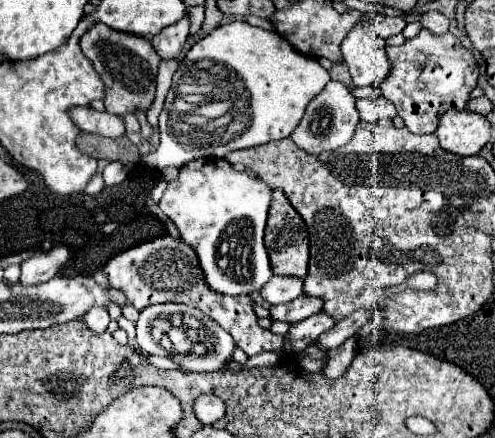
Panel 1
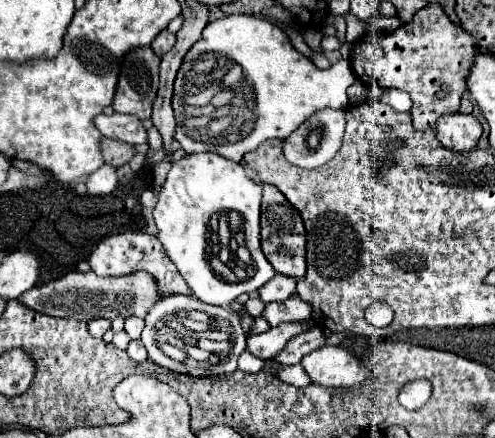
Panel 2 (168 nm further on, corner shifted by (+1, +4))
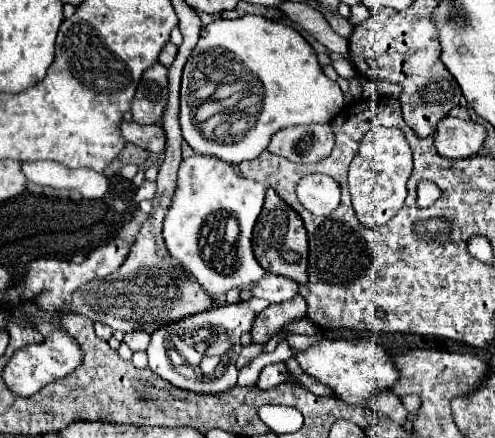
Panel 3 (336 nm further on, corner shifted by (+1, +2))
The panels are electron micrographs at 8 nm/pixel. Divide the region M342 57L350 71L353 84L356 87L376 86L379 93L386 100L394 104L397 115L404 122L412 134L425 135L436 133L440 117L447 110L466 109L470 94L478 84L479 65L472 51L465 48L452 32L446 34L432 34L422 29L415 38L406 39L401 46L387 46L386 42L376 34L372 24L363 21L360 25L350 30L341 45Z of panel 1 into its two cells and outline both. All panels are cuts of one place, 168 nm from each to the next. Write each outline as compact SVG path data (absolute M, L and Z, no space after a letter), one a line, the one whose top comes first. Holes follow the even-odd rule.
M363 21L360 25L350 30L341 45L342 57L350 71L353 84L356 87L376 86L390 76L391 64L387 57L387 44L376 34L372 24Z
M422 29L401 46L387 46L390 76L379 85L379 93L394 104L397 115L412 134L436 133L440 117L447 110L466 109L470 94L478 84L479 65L472 51L465 48L452 32L432 34Z

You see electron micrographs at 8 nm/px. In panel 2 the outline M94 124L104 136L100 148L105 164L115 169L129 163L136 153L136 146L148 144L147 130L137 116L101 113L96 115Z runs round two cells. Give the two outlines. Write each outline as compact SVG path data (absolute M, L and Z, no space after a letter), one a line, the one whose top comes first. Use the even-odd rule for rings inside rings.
M117 112L107 116L101 113L96 115L94 124L106 138L133 146L148 144L147 130L143 128L143 121L137 116Z
M106 137L102 138L100 148L105 164L115 169L129 163L136 153L136 146Z

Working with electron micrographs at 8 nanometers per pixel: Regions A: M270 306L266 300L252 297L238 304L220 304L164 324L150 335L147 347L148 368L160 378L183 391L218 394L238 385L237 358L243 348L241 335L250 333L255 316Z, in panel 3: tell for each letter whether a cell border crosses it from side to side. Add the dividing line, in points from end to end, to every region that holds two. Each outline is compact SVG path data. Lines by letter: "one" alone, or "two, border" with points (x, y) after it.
A: one

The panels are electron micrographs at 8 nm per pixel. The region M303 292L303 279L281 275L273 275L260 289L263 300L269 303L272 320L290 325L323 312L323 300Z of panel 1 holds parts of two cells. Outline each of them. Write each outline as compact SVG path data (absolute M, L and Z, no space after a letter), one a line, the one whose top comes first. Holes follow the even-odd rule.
M273 275L260 289L263 300L269 305L282 304L299 298L304 292L303 279Z
M303 294L290 302L269 305L269 310L273 321L284 321L291 325L323 312L323 300Z

